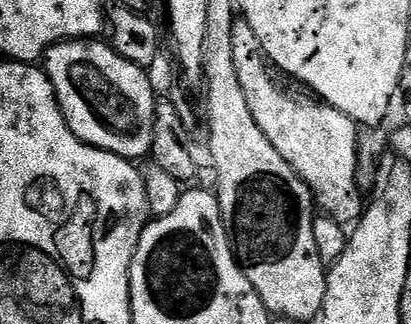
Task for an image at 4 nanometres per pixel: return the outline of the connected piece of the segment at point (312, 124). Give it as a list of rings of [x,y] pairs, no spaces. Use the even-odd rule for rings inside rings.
[[[241,18],[235,19],[232,26],[232,51],[236,78],[240,78],[240,86],[244,86],[244,98],[248,101],[252,118],[256,118],[256,126],[264,130],[264,138],[276,146],[280,158],[284,158],[284,162],[288,162],[308,185],[315,205],[343,226],[361,220],[364,193],[356,178],[359,125],[325,102],[297,100],[289,96],[266,73],[267,65],[260,42],[256,34],[252,34],[252,26]]]

